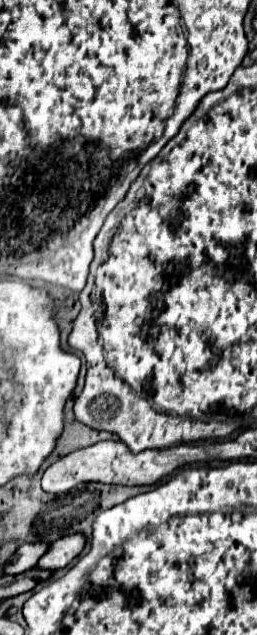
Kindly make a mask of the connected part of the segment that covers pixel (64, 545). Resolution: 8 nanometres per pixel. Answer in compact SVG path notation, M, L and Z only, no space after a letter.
M79 533L77 535L65 535L49 547L49 551L39 559L37 567L51 569L51 571L61 569L61 567L69 565L83 551L85 545L87 545L87 537L83 533L81 535Z

